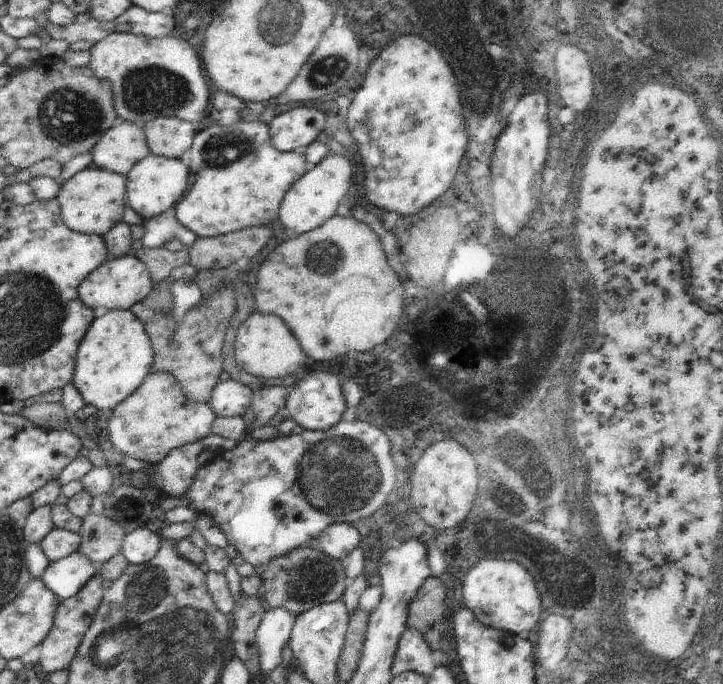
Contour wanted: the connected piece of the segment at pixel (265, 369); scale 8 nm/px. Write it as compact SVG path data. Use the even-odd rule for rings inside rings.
M253 312L238 328L235 342L236 363L241 370L258 378L276 379L294 375L304 366L307 358L286 322L272 314Z

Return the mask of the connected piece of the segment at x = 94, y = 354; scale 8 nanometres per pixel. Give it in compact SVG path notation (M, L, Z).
M111 309L104 316L94 318L78 348L71 381L85 405L114 411L149 376L155 360L155 348L144 326L130 310L125 309Z

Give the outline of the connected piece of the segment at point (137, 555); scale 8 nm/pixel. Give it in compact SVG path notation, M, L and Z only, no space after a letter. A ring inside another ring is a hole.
M138 528L124 536L121 551L130 565L142 565L156 557L161 546L161 536L148 528Z

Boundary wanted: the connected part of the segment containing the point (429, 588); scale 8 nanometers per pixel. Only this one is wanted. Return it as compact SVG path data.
M429 577L412 600L406 621L408 627L417 628L432 650L442 650L446 584L442 577Z

